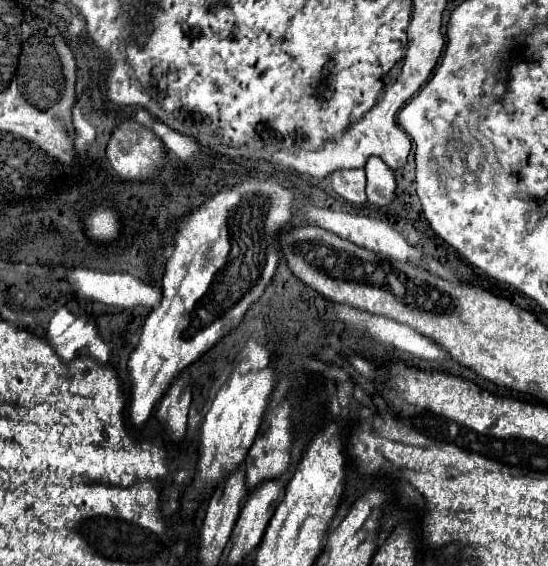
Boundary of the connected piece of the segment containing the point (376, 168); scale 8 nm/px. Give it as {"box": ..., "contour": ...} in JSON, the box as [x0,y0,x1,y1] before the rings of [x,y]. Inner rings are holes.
{"box":[365,157,395,205],"contour":[[[371,157],[365,165],[367,173],[367,199],[373,205],[387,205],[395,193],[393,169],[387,167],[379,157]]]}

